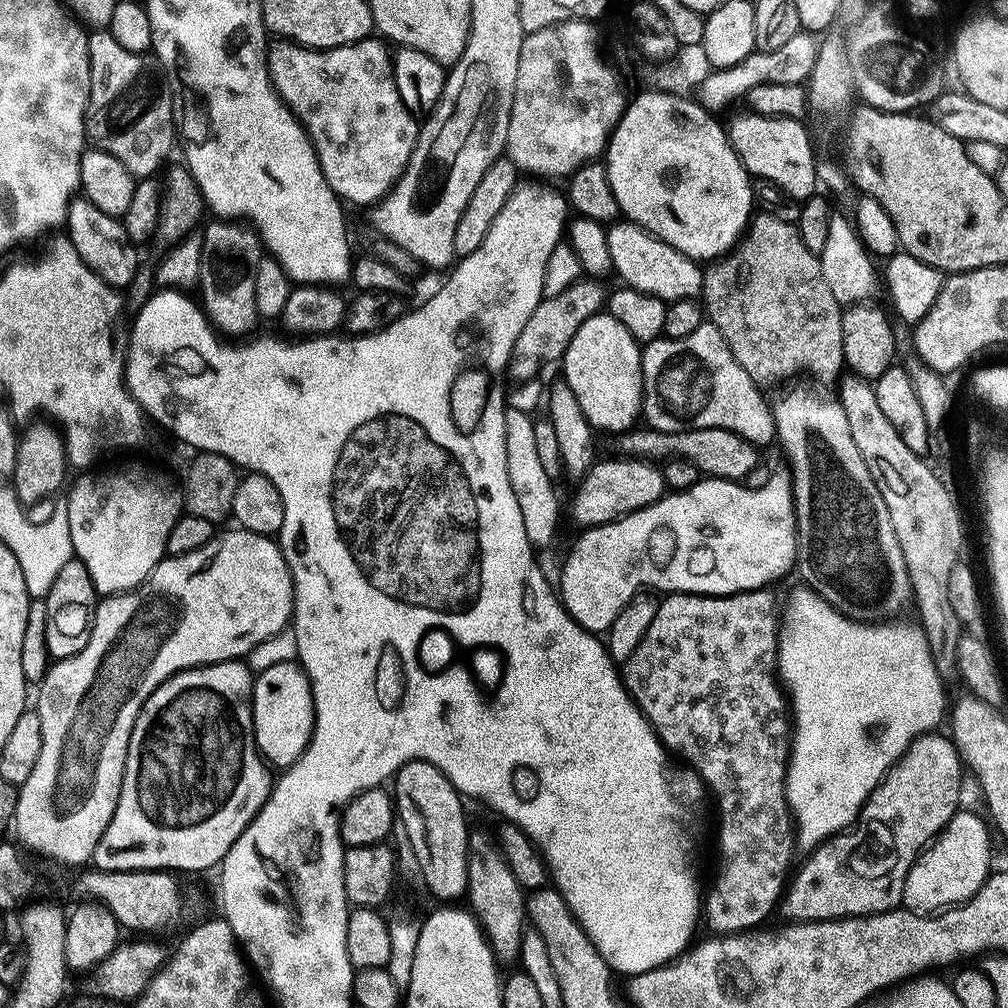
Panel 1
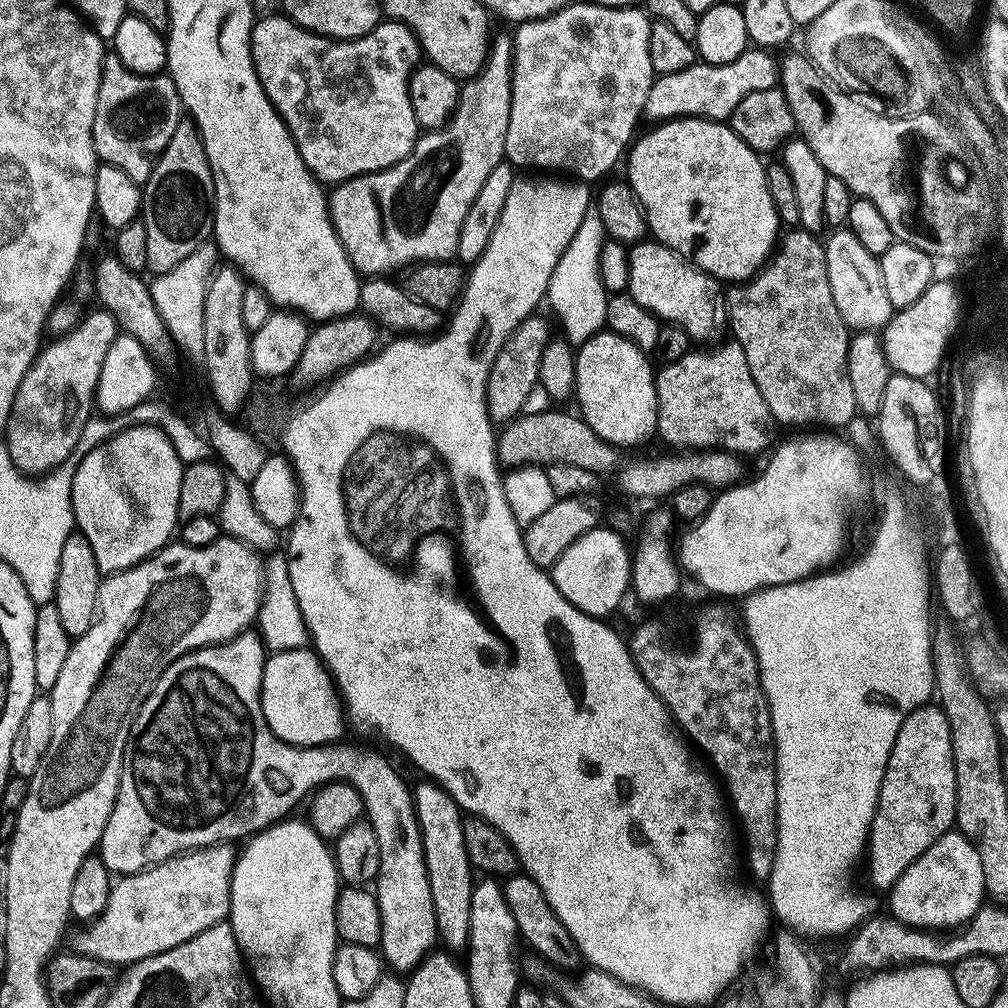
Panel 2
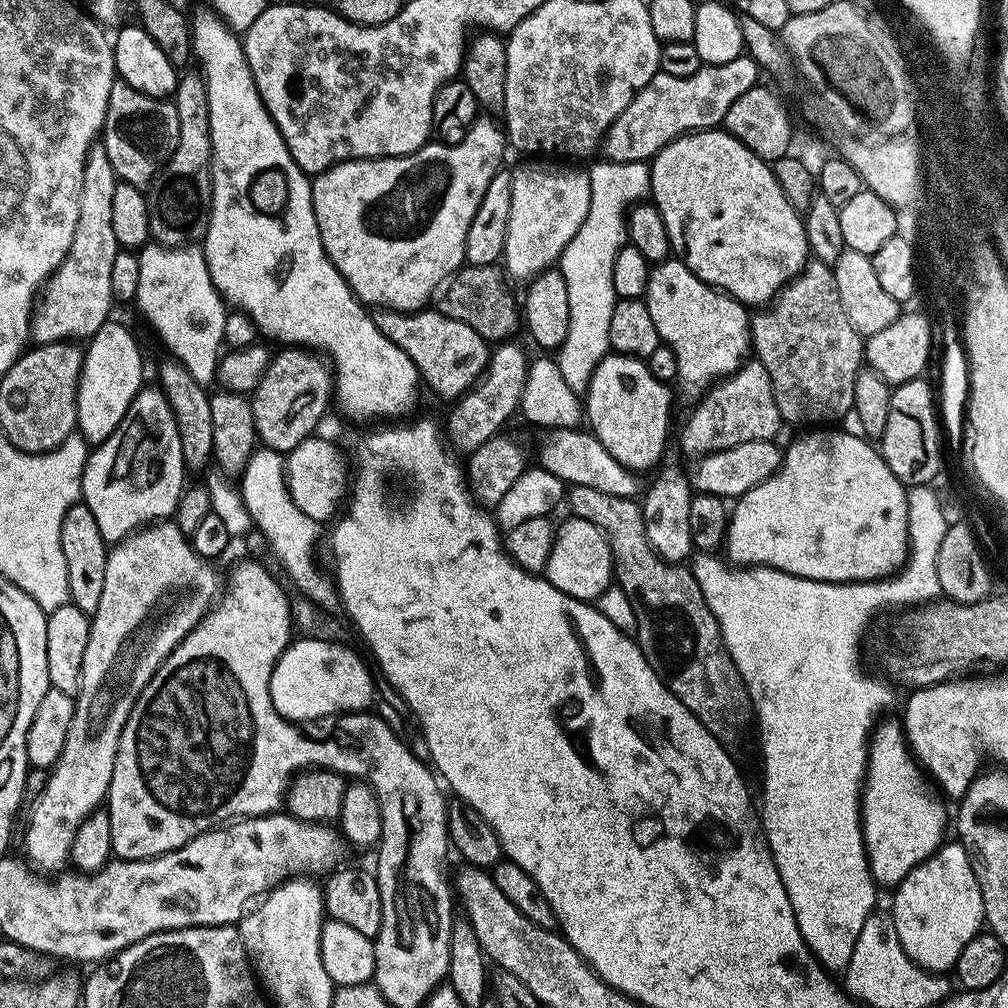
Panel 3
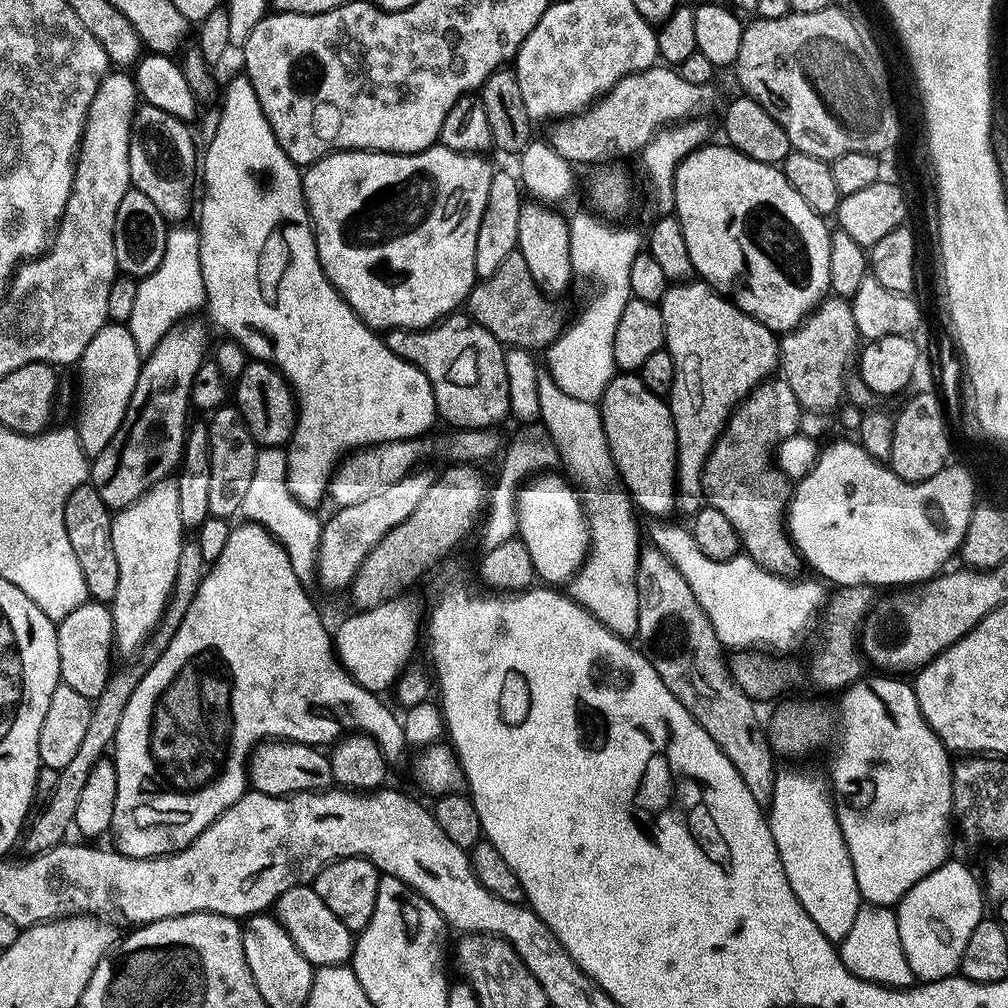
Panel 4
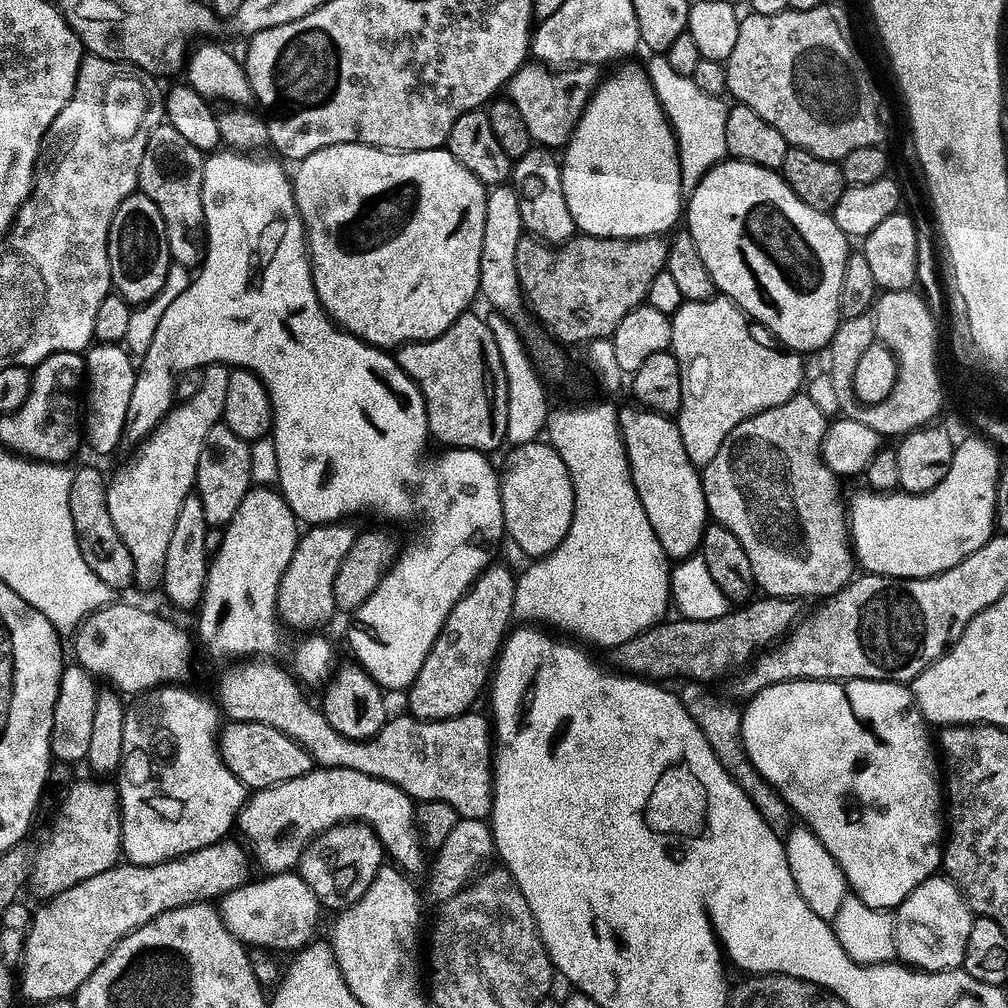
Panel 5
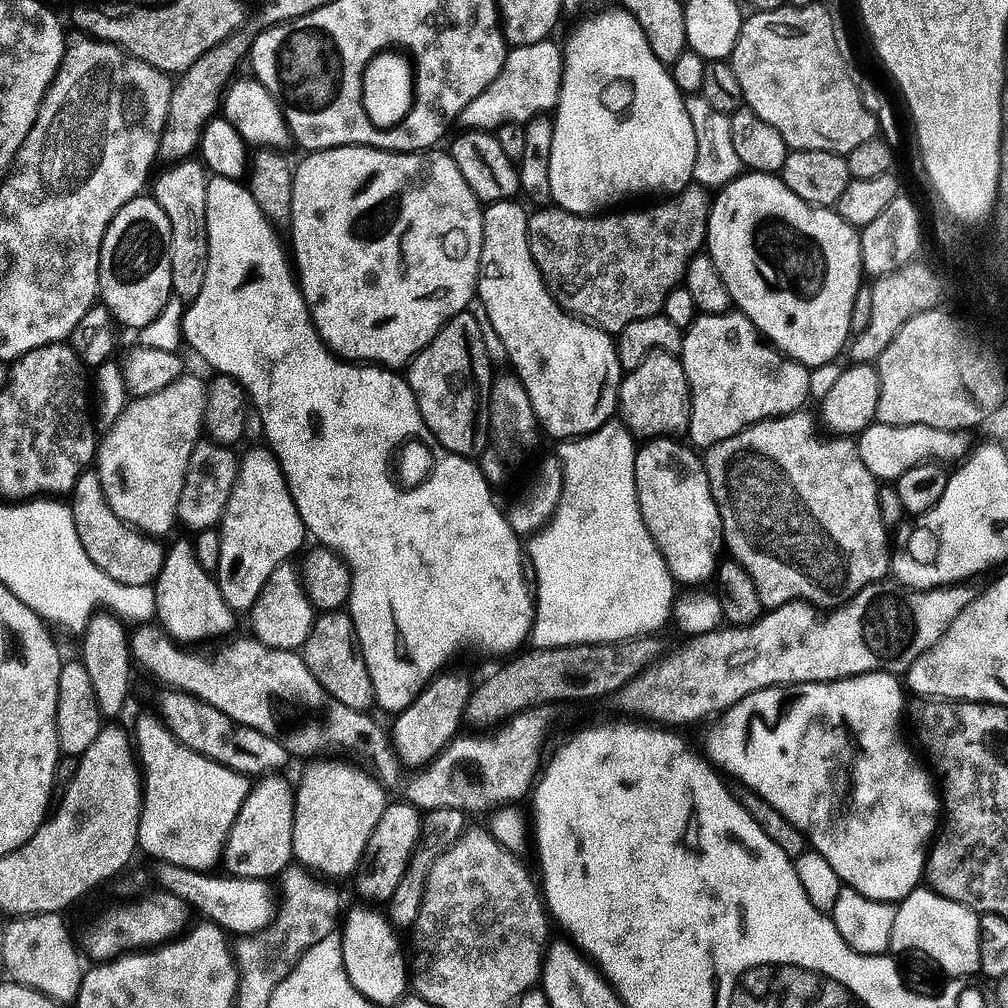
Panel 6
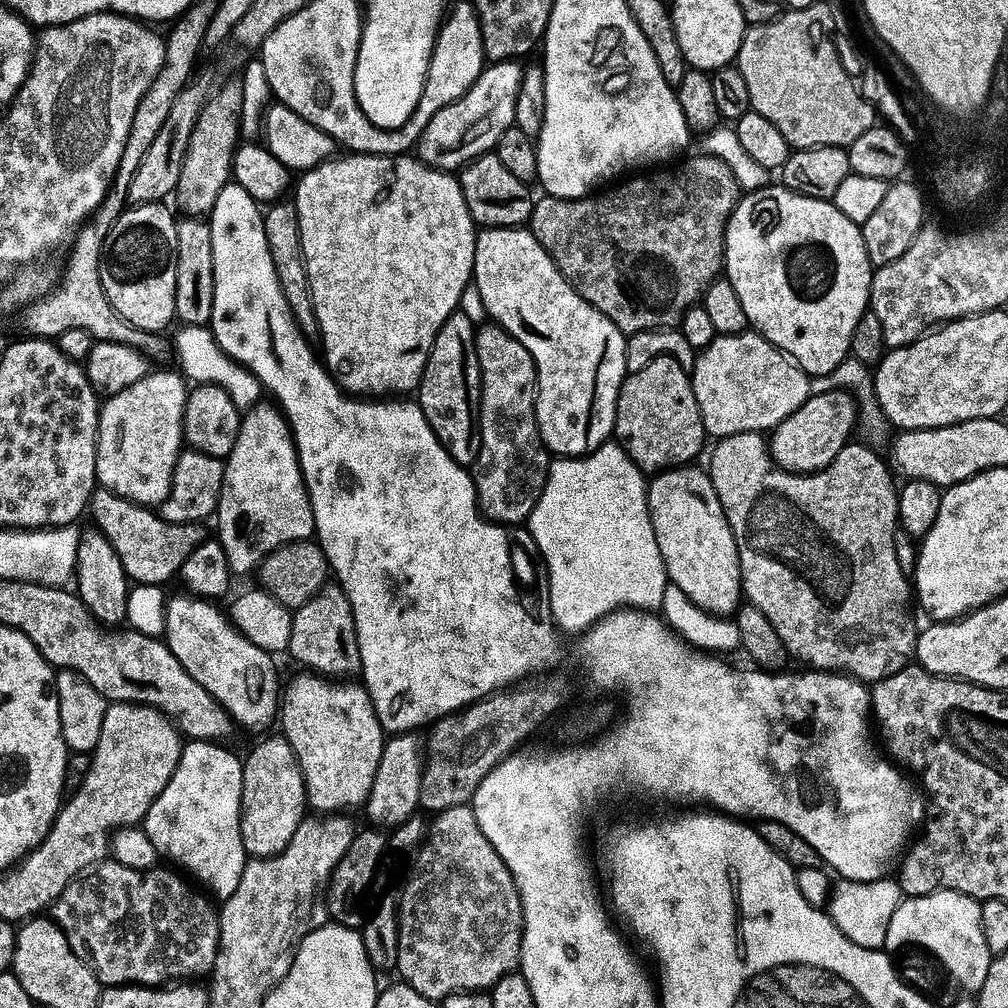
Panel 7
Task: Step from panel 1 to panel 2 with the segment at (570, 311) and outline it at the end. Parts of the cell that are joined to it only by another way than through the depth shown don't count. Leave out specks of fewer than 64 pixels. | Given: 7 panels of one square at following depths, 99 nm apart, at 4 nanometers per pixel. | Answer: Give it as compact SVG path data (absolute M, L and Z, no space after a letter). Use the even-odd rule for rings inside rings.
M533 314L529 320L522 322L518 330L502 346L502 354L494 362L494 370L490 370L488 383L488 413L497 425L504 426L517 419L524 412L530 394L534 394L540 385L543 352L551 346L554 333L552 324L541 314Z

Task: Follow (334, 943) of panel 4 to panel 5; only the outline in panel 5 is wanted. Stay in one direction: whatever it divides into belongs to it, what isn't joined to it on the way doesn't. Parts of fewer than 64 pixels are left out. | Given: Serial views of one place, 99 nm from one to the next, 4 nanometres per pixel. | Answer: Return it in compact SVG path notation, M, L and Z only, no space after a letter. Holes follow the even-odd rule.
M298 874L269 875L268 880L249 882L219 901L218 911L228 929L249 949L273 948L276 952L299 953L317 939L320 899Z

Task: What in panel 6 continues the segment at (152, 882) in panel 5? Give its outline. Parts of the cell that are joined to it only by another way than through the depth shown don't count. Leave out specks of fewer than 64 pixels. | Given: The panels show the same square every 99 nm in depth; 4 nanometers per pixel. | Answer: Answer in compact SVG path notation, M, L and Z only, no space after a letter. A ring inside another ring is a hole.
M269 774L251 785L246 802L224 844L222 868L227 875L236 876L240 880L272 882L283 877L287 868L293 867L296 795L293 785L288 785L284 778L280 774Z

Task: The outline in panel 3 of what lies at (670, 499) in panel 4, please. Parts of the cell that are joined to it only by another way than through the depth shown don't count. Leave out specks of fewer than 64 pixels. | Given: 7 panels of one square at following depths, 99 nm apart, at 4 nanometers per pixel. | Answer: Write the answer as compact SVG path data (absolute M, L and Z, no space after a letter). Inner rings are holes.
M609 354L594 372L586 393L586 420L593 436L626 466L645 474L664 456L672 432L672 391L650 374L647 363L633 356Z

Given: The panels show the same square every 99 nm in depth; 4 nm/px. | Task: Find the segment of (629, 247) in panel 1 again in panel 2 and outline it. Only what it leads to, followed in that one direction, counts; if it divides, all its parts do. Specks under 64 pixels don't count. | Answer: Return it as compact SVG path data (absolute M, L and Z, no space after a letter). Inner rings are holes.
M645 242L631 249L627 295L632 296L638 306L646 306L646 310L653 312L665 325L686 330L694 342L719 341L719 336L729 327L728 301L721 281L707 276L679 252L659 242Z

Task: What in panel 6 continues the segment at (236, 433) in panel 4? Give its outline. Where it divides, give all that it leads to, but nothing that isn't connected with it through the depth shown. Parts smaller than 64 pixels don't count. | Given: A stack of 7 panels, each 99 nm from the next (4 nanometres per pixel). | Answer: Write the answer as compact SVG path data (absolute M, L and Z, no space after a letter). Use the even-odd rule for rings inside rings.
M211 438L201 439L200 445L194 450L190 458L190 470L186 474L186 486L182 490L182 502L178 502L177 521L192 531L192 534L199 534L212 529L221 523L226 514L226 506L230 506L230 498L234 494L234 488L240 477L241 457L236 456L237 449L227 444L218 444Z

